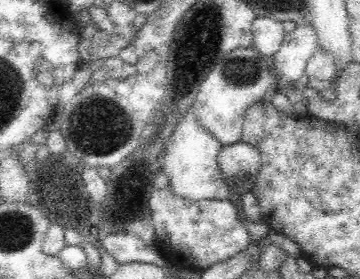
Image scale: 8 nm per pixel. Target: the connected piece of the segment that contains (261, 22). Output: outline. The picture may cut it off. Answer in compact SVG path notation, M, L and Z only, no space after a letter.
M257 18L251 27L253 47L262 56L273 56L281 46L285 30L281 23L273 18Z

